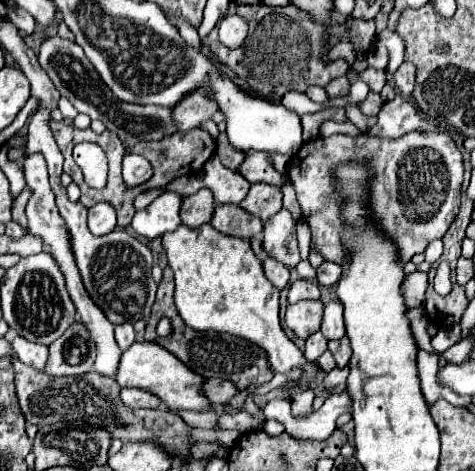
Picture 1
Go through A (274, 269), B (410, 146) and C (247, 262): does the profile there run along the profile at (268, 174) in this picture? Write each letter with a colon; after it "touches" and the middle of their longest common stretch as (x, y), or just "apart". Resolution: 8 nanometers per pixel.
A: apart
B: touches (289, 177)
C: apart

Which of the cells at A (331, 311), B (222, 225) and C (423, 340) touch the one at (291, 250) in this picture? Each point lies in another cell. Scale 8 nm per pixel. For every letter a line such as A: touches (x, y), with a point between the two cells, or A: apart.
A: apart
B: touches (262, 230)
C: apart

